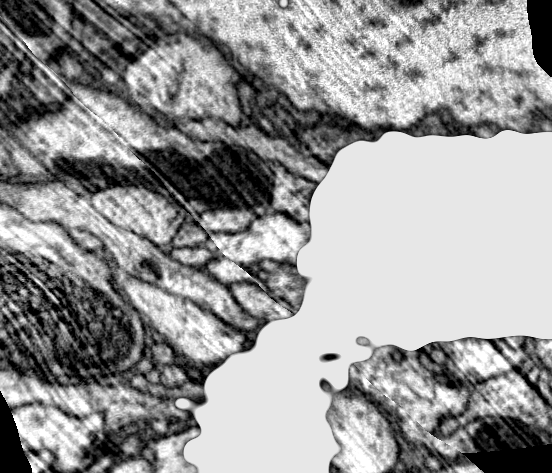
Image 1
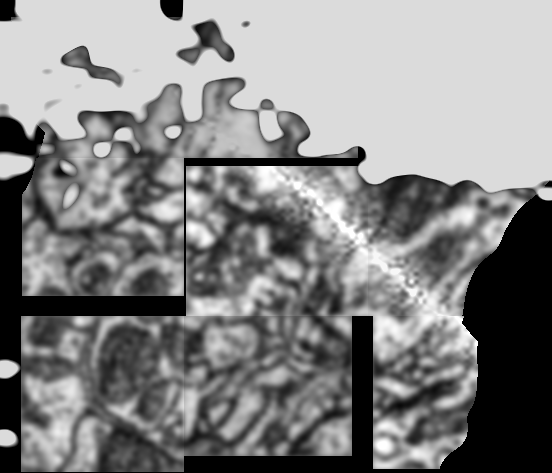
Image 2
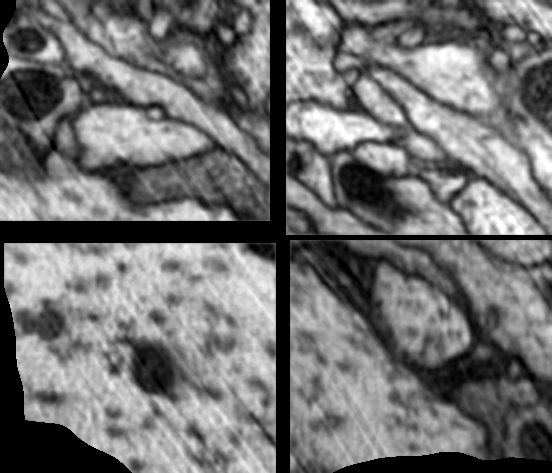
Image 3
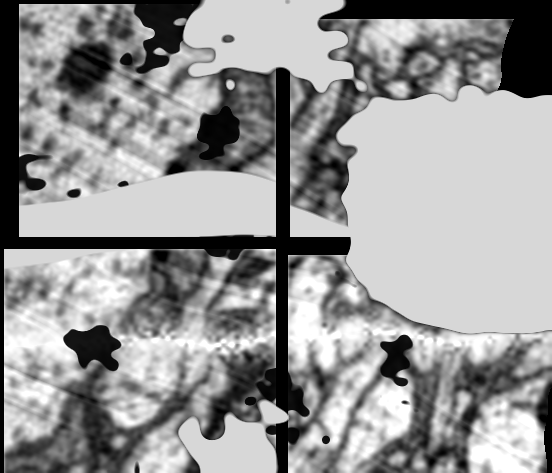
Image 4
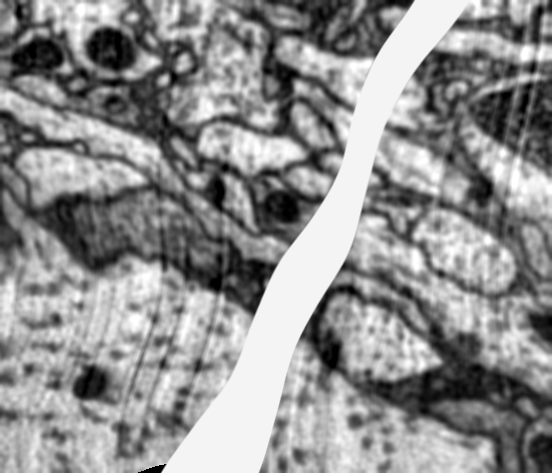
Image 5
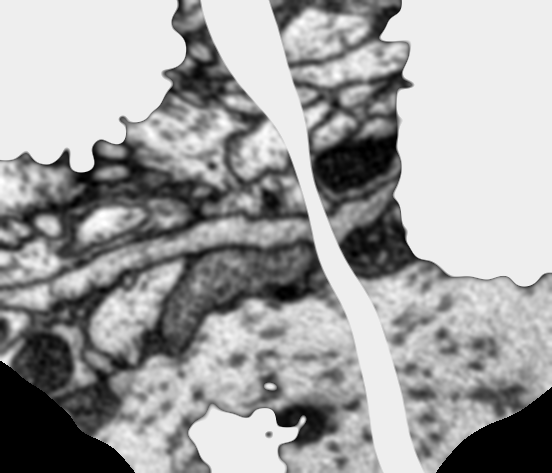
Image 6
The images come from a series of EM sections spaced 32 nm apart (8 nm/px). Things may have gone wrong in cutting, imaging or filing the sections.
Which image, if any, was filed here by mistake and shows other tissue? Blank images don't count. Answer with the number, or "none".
2

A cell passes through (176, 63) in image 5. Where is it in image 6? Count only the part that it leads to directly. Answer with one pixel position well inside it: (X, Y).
(111, 149)

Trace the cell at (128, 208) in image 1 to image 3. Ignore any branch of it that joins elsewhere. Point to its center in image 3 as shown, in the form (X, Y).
(505, 227)

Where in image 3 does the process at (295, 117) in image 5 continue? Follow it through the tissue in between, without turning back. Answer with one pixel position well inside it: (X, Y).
(370, 95)

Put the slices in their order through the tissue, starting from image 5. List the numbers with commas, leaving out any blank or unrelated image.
5, 3, 6, 4, 1

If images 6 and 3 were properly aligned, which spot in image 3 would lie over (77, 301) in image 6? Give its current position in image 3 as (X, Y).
(104, 85)

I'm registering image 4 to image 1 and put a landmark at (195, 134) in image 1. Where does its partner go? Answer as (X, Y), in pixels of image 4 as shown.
(199, 376)

